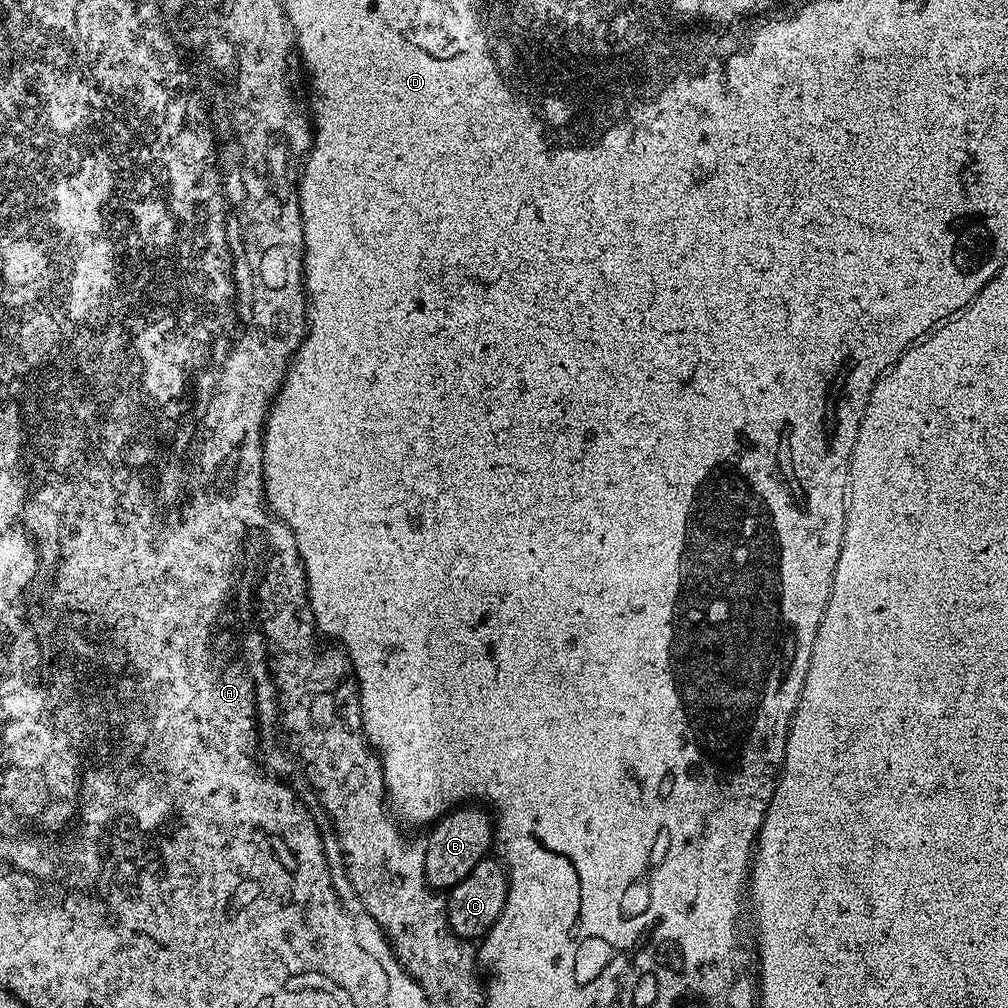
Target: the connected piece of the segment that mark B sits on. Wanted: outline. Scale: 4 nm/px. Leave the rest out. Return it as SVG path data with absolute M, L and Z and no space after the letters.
M457 806L435 821L430 831L432 833L428 840L423 841L423 846L426 878L433 890L450 890L462 882L462 878L466 878L466 874L470 874L470 870L474 870L474 866L478 866L478 862L485 859L494 848L494 820L480 806Z

